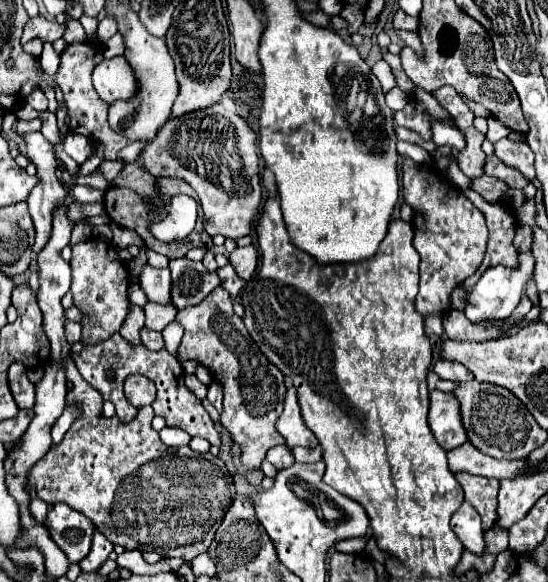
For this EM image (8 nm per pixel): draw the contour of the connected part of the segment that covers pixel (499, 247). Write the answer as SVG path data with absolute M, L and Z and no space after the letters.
M471 189L461 191L467 199L473 201L477 209L483 211L489 227L489 243L485 257L495 257L499 265L505 267L517 267L517 249L513 247L513 237L517 229L517 219L513 213L513 207L509 203L487 203L479 193Z

